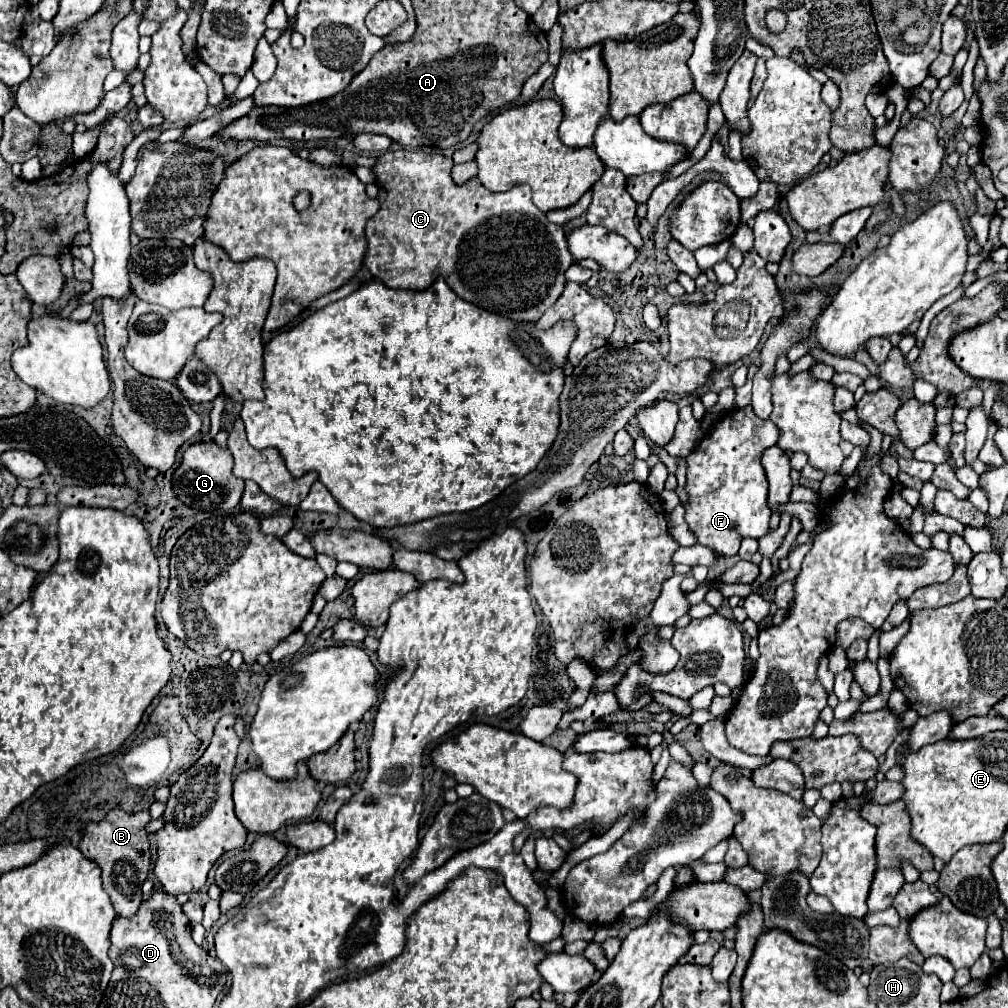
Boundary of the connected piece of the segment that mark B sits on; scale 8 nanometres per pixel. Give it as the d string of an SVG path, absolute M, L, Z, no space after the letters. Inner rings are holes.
M115 808L107 814L101 822L89 822L83 830L83 840L79 844L83 856L97 862L101 868L103 888L111 896L113 908L119 916L135 916L141 902L143 902L143 882L149 872L151 852L149 852L149 834L145 826L151 822L149 810L137 814L125 814L123 810Z

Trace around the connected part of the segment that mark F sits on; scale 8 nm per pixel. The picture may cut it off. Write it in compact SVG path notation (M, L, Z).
M751 406L733 408L719 418L715 428L695 446L687 456L687 494L691 498L685 508L685 520L691 532L697 536L697 542L719 552L721 556L735 556L743 538L761 538L769 532L771 510L767 506L767 478L761 464L763 452L777 444L779 428L771 420L761 420L753 414Z

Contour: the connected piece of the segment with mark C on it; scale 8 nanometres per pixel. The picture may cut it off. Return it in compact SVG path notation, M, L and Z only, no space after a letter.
M397 150L397 152L385 152L379 160L377 166L373 168L373 172L377 174L377 186L379 186L379 202L381 208L379 212L369 218L367 222L367 254L365 254L365 266L371 270L371 274L375 278L379 278L385 286L389 288L403 288L403 290L425 290L429 288L439 276L445 278L445 282L449 284L449 288L461 296L463 300L477 304L483 310L489 310L493 314L501 314L507 316L511 320L519 320L519 322L537 322L545 310L549 306L553 306L553 302L559 298L563 286L565 286L565 270L573 264L571 254L567 252L567 242L565 242L565 232L561 226L551 224L545 218L545 212L541 212L533 202L531 202L531 190L529 186L515 186L515 190L509 192L489 192L477 178L465 182L463 186L457 186L451 178L451 168L453 168L453 160L441 154L425 154L425 152L409 152L409 150Z

